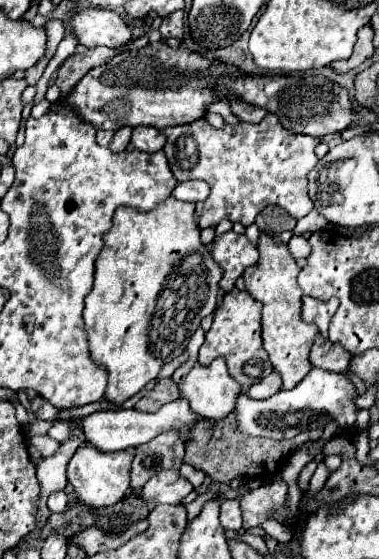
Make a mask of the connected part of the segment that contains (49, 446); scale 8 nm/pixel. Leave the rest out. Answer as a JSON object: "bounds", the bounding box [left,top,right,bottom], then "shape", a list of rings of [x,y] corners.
{"bounds":[30,435,58,457],"shape":[[[40,435],[40,437],[32,437],[30,445],[34,445],[42,457],[48,457],[50,453],[54,453],[58,449],[58,441],[50,439],[48,435]]]}

